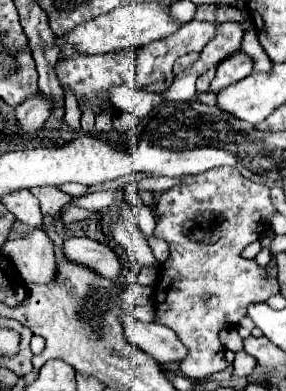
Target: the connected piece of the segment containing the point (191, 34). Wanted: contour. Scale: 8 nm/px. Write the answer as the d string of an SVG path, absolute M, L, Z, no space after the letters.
M191 20L185 26L181 26L175 34L163 38L163 40L155 40L155 44L149 44L147 48L139 48L137 50L137 88L145 90L145 92L163 92L171 86L173 82L173 64L177 58L189 54L189 52L201 52L207 42L213 40L215 36L215 28L217 22L199 22L199 20Z

